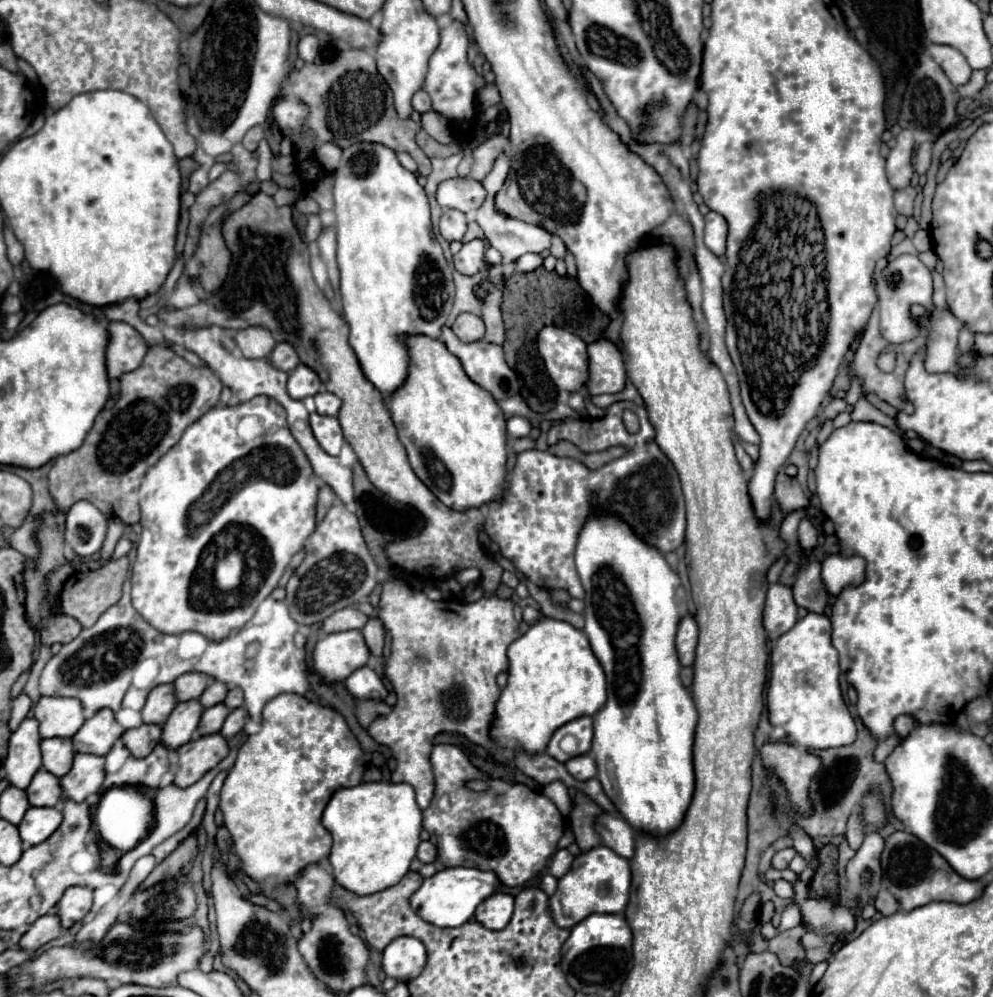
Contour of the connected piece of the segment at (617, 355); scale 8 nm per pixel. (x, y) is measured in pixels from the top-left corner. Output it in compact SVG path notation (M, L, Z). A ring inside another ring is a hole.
M599 339L589 345L589 395L619 393L625 389L627 375L619 347L609 339Z

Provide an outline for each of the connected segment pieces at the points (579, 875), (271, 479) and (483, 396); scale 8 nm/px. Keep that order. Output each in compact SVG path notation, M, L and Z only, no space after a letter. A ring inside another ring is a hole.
M599 845L593 847L579 857L575 857L569 873L559 879L557 891L549 897L549 909L555 925L571 929L577 921L589 917L589 913L623 913L627 899L629 899L629 883L631 883L631 869L629 861L613 849Z
M255 397L235 407L213 407L195 423L157 465L147 469L141 481L143 529L131 573L131 599L141 617L161 633L197 631L221 641L253 617L255 607L277 587L291 557L313 533L319 481L287 429L283 407L269 397ZM245 415L257 417L265 427L265 433L249 443L237 437L237 423Z
M401 335L401 343L409 353L409 373L405 383L395 389L385 399L385 403L415 475L431 489L439 501L457 511L481 507L487 501L501 499L503 483L507 481L507 431L505 415L497 401L477 383L469 381L461 361L449 353L441 339L431 339L425 335Z

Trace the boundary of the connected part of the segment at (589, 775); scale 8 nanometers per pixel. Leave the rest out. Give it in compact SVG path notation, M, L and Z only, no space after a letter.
M589 753L567 759L565 767L579 781L587 781L587 779L593 779L597 775L597 765L595 765L595 761L593 761L593 757Z

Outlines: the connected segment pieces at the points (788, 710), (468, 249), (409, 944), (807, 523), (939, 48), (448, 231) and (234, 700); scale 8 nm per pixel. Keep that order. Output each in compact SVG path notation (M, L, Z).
M807 613L775 641L767 709L771 725L781 725L787 737L803 749L843 747L855 741L857 729L839 689L839 661L831 643L831 621L827 615Z
M481 239L463 243L461 251L455 255L455 269L463 275L475 275L481 271L485 259L485 247Z
M397 937L383 951L383 971L395 981L411 981L425 969L427 949L415 937Z
M809 517L801 519L799 529L797 529L797 537L799 537L799 543L805 551L811 551L817 545L817 529Z
M929 45L927 47L927 53L941 65L941 69L945 71L945 75L949 77L949 81L953 85L965 85L971 77L971 67L967 63L967 59L955 49L955 47L949 47L949 45Z
M447 209L441 217L441 223L439 223L439 229L441 229L441 235L447 239L447 241L461 241L465 231L467 231L467 221L465 221L465 215L457 209Z
M231 689L231 691L227 693L227 697L225 697L223 703L225 703L229 709L241 707L241 705L243 705L243 693L241 693L241 689Z

